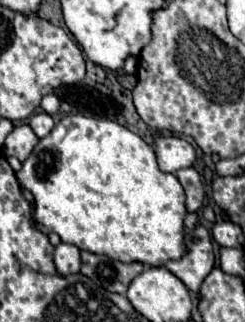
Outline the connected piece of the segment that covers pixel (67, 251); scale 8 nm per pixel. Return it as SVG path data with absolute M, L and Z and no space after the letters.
M59 244L55 248L55 268L59 274L73 274L79 272L79 248L73 244Z

